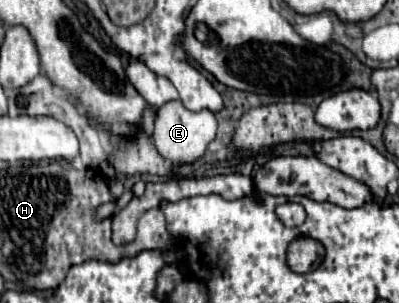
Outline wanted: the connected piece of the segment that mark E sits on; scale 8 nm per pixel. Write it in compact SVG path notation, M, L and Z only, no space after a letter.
M169 101L157 111L155 119L155 131L153 131L153 143L159 151L159 155L175 165L185 165L193 163L195 159L203 157L207 151L207 145L215 139L217 131L217 119L211 111L187 111L181 101Z

